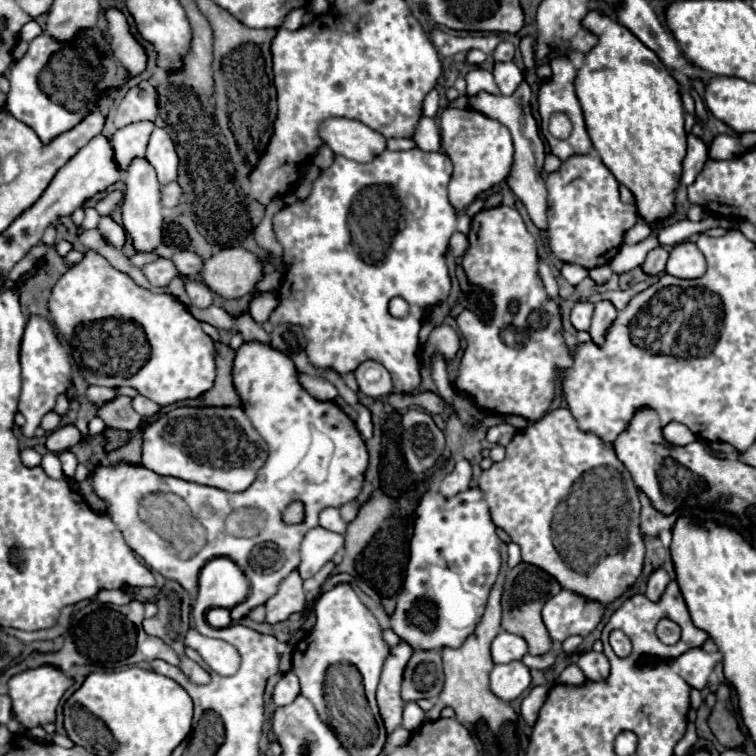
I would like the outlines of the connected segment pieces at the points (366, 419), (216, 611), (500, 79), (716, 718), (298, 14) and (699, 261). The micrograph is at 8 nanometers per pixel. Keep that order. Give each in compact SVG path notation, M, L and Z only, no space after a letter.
M360 406L360 408L358 408L356 428L360 430L360 434L362 434L362 438L364 438L364 440L368 440L368 438L372 436L372 418L370 418L368 408L364 408L364 406Z
M210 608L206 612L206 622L214 628L224 628L230 624L230 614L226 608Z
M494 62L492 74L494 74L494 80L504 96L514 94L518 84L524 80L522 70L514 62Z
M720 684L720 688L716 690L716 704L710 712L708 726L724 748L740 748L744 744L744 734L734 714L732 692L728 684Z
M298 8L298 10L292 10L286 20L284 20L284 28L288 30L298 30L302 26L302 16L304 16L304 10Z
M682 242L670 252L666 272L676 278L700 278L706 272L706 260L696 244Z

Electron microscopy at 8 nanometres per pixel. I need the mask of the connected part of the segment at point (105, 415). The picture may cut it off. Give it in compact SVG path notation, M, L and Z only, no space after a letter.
M120 396L104 406L98 408L98 416L114 428L122 428L122 430L140 430L144 418L132 408L132 398L130 396Z

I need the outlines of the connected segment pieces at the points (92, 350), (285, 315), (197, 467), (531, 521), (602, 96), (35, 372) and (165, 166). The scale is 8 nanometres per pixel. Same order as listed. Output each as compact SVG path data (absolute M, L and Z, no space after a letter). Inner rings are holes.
M88 250L82 262L72 266L56 282L48 306L58 334L74 346L74 356L80 358L76 364L90 384L114 388L132 386L160 406L198 398L212 388L216 376L216 350L200 322L172 296L154 294L134 284L128 274L112 268L98 252ZM110 318L120 318L122 322L118 324L118 338L114 332L106 332L102 342L80 342L80 324L98 324L102 328Z
M412 148L408 152L390 152L386 150L384 154L376 156L372 162L368 164L358 164L354 160L348 160L344 156L336 156L334 164L330 168L326 168L320 178L314 182L312 194L304 200L304 202L294 202L290 206L284 206L278 214L274 214L272 222L274 222L274 232L278 242L284 248L284 260L288 264L288 274L284 276L284 284L280 286L278 294L280 294L280 304L274 310L274 314L270 316L272 324L296 324L302 328L304 336L306 336L306 354L310 358L310 362L318 368L334 368L340 374L346 374L350 370L356 370L358 364L362 364L364 360L378 360L382 366L386 366L390 370L392 382L394 382L394 391L412 392L418 388L420 384L420 364L418 364L418 332L422 326L422 318L424 318L424 310L430 306L436 306L438 302L448 298L450 292L450 276L448 276L448 266L446 266L446 250L448 250L448 240L454 232L468 232L470 230L470 218L466 214L456 214L450 200L448 200L448 182L452 176L452 162L446 154L442 152L424 152L420 148ZM400 296L410 304L410 314L402 320L392 318L388 312L388 302L390 298Z
M180 406L144 428L142 464L160 476L174 476L226 492L244 492L256 480L266 458L268 444L242 408Z
M568 408L552 410L538 422L520 430L506 446L506 458L502 462L494 462L482 472L480 488L490 504L494 524L520 546L522 560L542 568L564 588L602 604L610 604L640 576L644 540L640 532L638 488L634 486L626 466L616 458L614 446L596 438L592 432L580 430ZM580 482L582 486L586 482L586 496L570 496L574 492L574 484Z
M594 10L584 18L584 26L598 36L598 44L588 52L574 84L594 150L614 178L632 192L636 212L646 224L666 220L674 214L676 188L680 184L682 160L686 156L685 110L678 94L678 84L660 58L614 18Z
M30 316L24 328L24 338L20 342L20 366L22 366L22 396L20 396L20 412L25 418L21 427L28 438L35 436L44 414L52 412L56 406L56 398L66 394L72 384L72 364L68 358L68 346L58 338L54 326L42 316Z
M154 128L150 134L146 160L154 166L158 174L158 182L164 186L168 182L174 182L178 176L178 156L174 150L174 144L164 128Z

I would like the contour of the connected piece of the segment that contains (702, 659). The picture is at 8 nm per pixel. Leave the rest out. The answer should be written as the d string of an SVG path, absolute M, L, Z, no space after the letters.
M692 648L684 652L678 660L676 666L680 670L680 676L696 690L702 690L708 684L708 676L716 666L716 660L710 652L704 652L702 648Z

